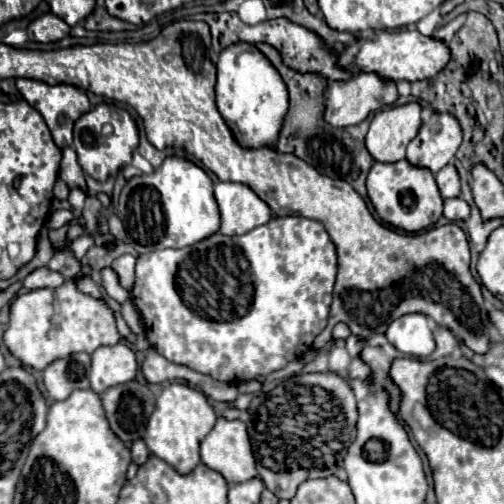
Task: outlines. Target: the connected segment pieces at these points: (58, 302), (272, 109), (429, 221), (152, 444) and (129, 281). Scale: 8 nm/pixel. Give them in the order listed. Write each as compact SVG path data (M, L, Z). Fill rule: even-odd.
M66 280L58 288L38 288L16 296L10 302L10 322L4 332L4 344L14 358L34 370L44 370L58 358L72 352L92 354L98 346L120 342L114 312L100 300L76 288L74 280Z
M230 44L218 56L216 74L216 104L236 140L244 148L274 146L288 110L288 90L270 60L254 44Z
M398 160L392 164L374 162L366 178L366 188L368 188L368 198L376 208L378 216L384 222L398 226L406 232L420 232L432 226L442 216L444 202L434 182L434 174L428 172L428 168L412 168L408 160Z
M172 382L168 384L156 400L156 408L148 420L144 442L148 450L176 468L180 474L188 474L200 464L200 442L216 424L216 414L208 398L188 384Z
M122 254L110 266L118 274L120 286L124 286L128 292L132 290L132 284L134 284L134 264L136 264L136 258L132 254Z

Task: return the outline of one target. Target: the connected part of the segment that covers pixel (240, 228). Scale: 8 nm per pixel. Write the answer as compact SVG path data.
M218 182L214 186L214 196L222 214L220 232L226 236L246 234L272 218L268 204L260 200L246 184Z

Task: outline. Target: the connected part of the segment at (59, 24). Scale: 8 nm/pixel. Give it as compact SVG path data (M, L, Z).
M44 12L30 22L30 32L38 42L58 42L70 32L70 26L52 12Z

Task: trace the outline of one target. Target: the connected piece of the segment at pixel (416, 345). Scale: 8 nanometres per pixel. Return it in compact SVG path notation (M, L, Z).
M404 314L386 330L388 342L402 354L426 358L434 352L434 338L424 314Z

